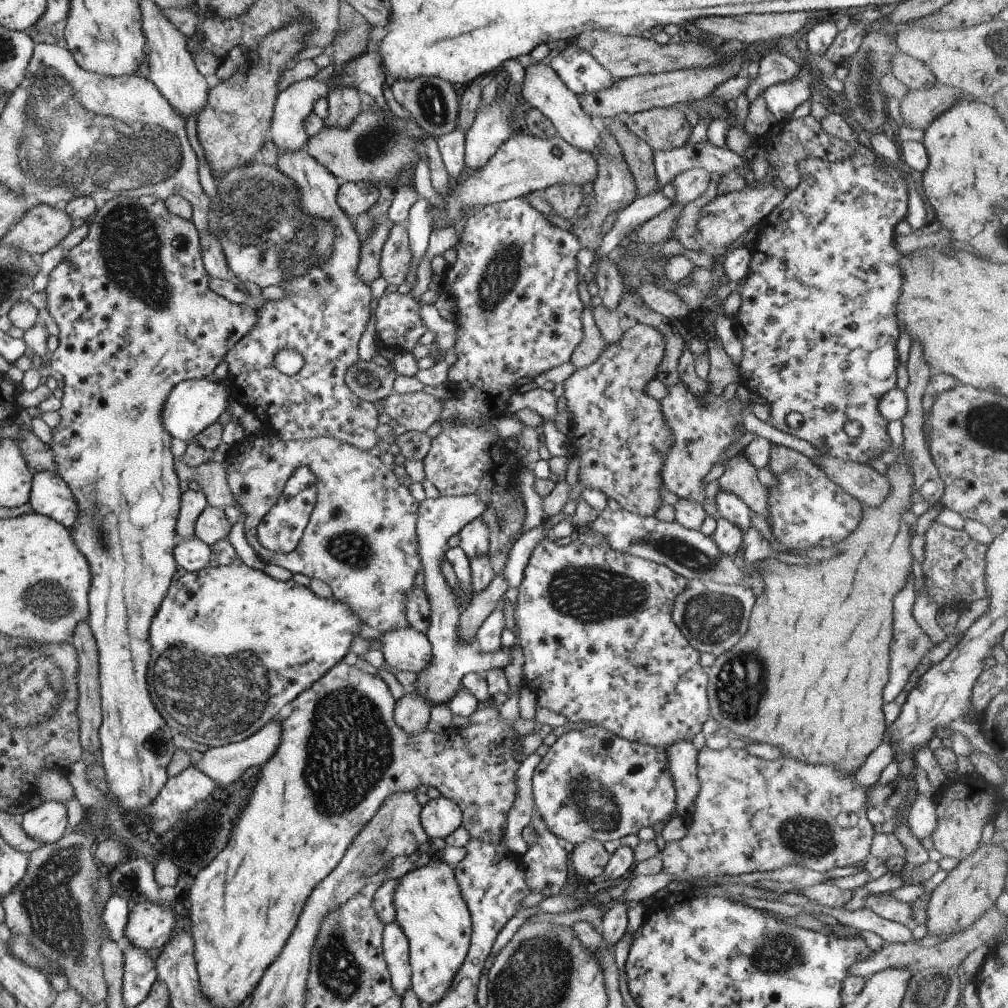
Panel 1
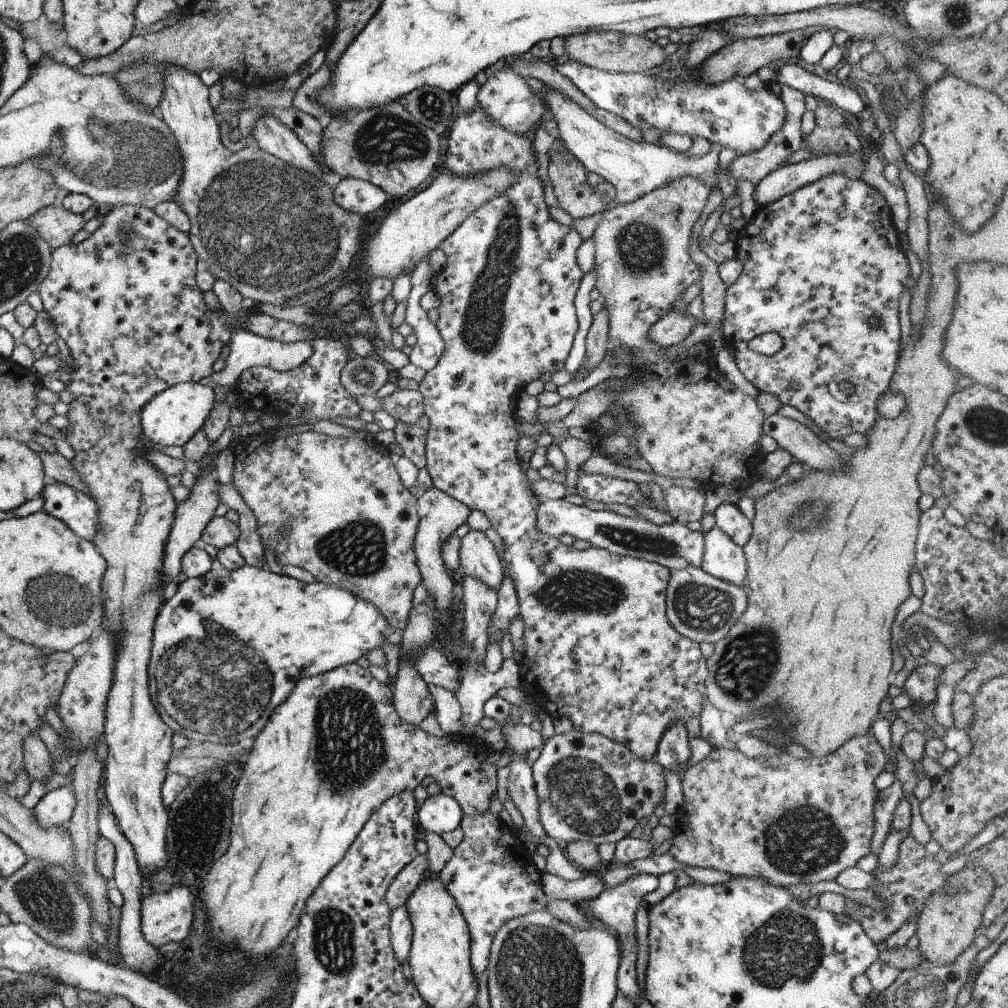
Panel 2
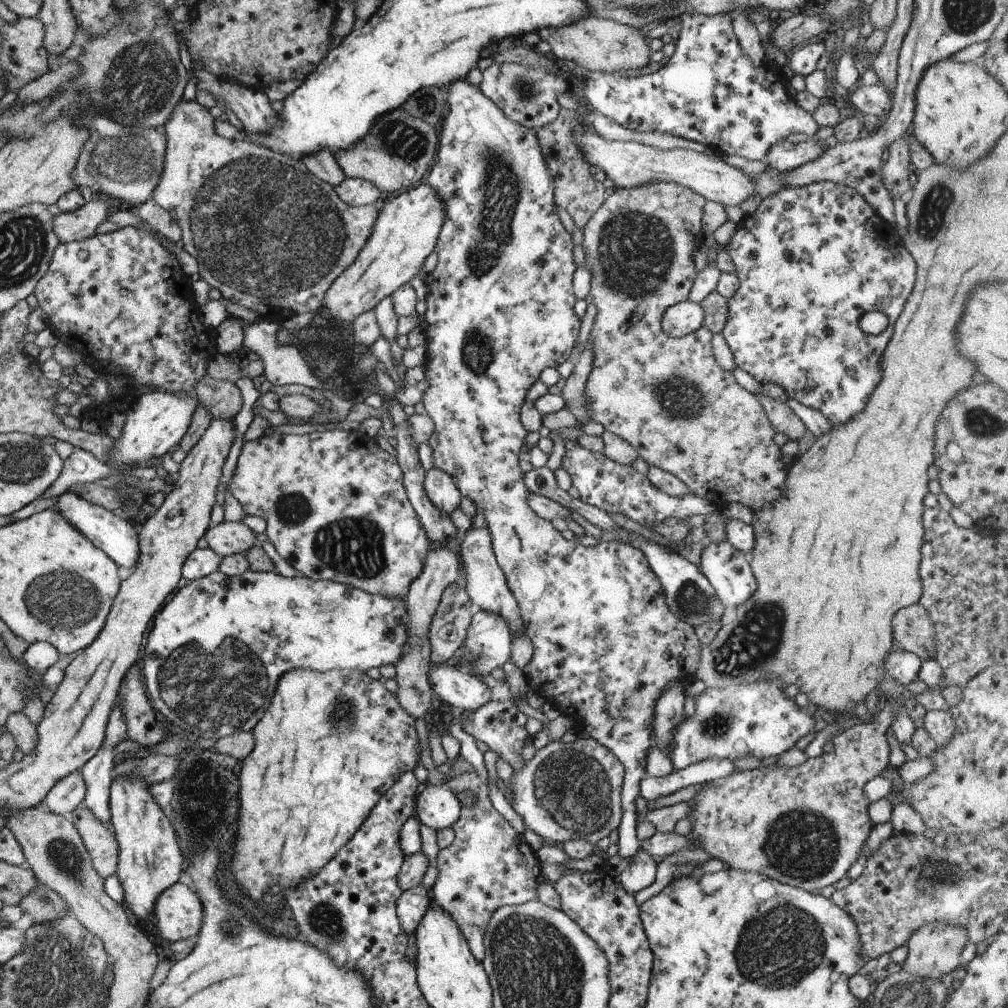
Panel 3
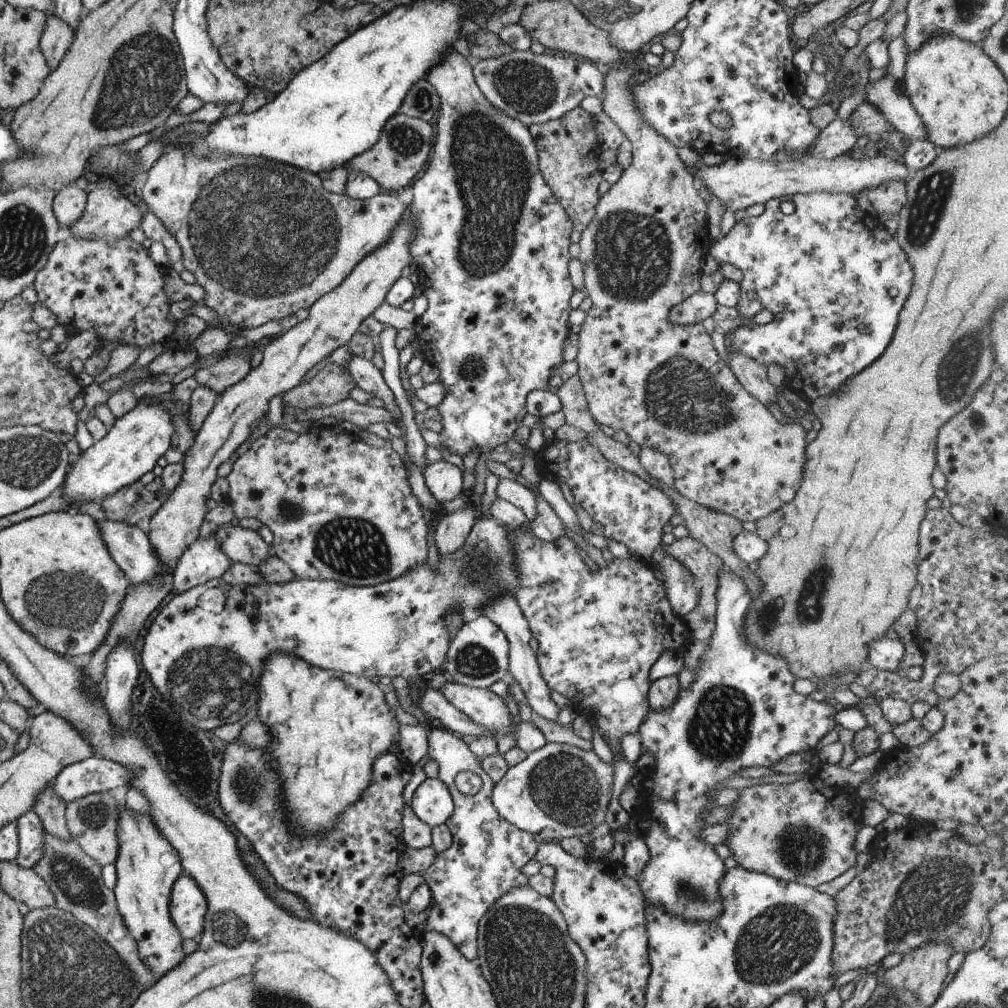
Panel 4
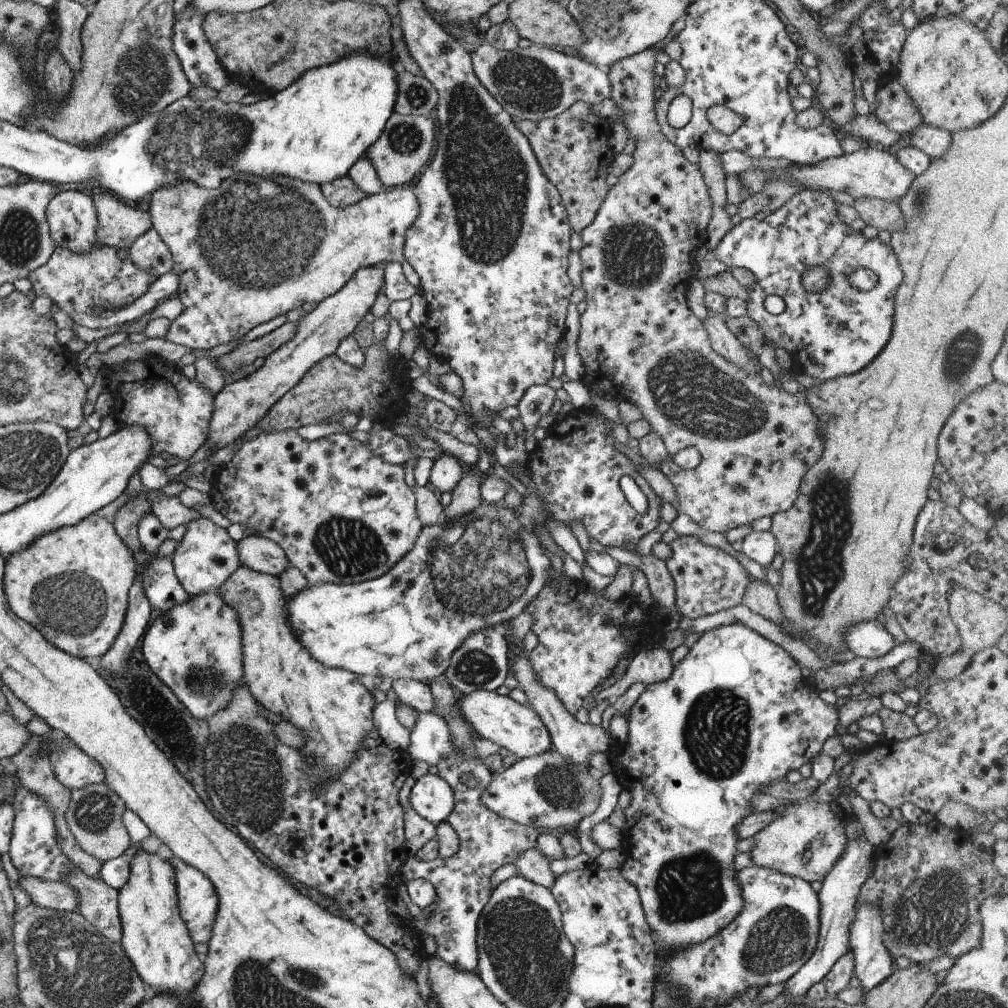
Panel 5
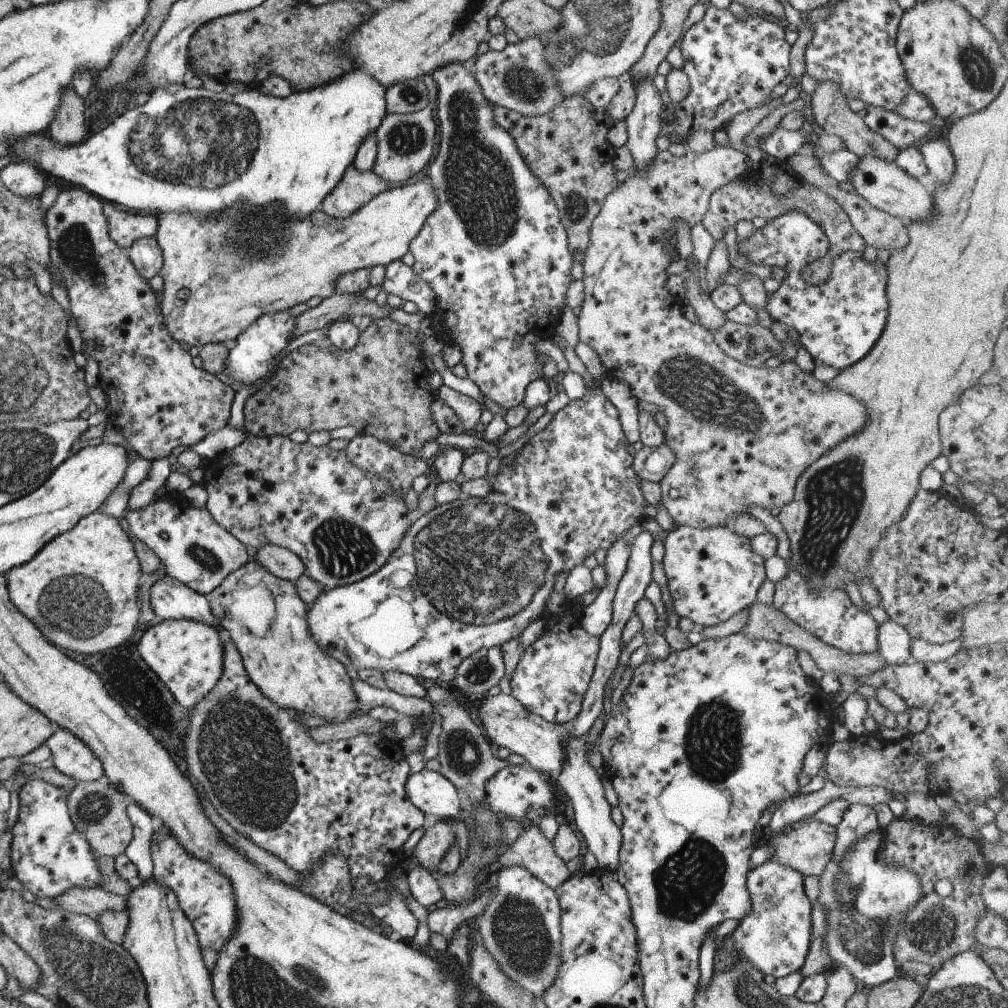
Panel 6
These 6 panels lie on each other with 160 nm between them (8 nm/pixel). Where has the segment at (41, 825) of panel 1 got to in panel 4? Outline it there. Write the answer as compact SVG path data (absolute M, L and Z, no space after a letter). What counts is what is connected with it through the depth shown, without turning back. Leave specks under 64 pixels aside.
M99 756L63 766L54 779L53 792L66 804L87 794L129 785L131 774L117 762Z

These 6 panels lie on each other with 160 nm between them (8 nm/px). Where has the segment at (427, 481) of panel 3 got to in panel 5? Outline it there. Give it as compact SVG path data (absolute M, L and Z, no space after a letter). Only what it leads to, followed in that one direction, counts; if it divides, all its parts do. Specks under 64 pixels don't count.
M441 452L439 458L432 461L428 486L439 494L451 492L464 470L465 466L460 460L449 453Z

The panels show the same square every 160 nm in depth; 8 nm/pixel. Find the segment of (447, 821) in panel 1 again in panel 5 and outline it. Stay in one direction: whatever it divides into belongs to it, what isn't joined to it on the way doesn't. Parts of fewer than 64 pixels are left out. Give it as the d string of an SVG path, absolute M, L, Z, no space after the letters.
M428 773L414 780L408 802L413 812L435 826L446 821L454 808L451 786L438 775Z

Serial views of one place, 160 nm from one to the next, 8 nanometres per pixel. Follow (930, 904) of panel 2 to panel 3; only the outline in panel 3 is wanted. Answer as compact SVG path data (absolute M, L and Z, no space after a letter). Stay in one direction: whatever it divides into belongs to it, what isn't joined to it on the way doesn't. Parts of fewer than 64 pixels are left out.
M931 922L915 930L907 941L907 957L901 964L901 971L905 970L917 978L942 979L945 974L953 971L959 965L959 954L967 942L965 928L949 926L940 922Z

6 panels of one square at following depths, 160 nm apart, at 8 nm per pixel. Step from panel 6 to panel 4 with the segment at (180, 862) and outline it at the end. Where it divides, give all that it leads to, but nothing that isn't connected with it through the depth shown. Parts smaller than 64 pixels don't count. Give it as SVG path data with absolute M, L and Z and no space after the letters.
M180 873L169 896L169 917L181 939L199 940L207 902L188 874Z

